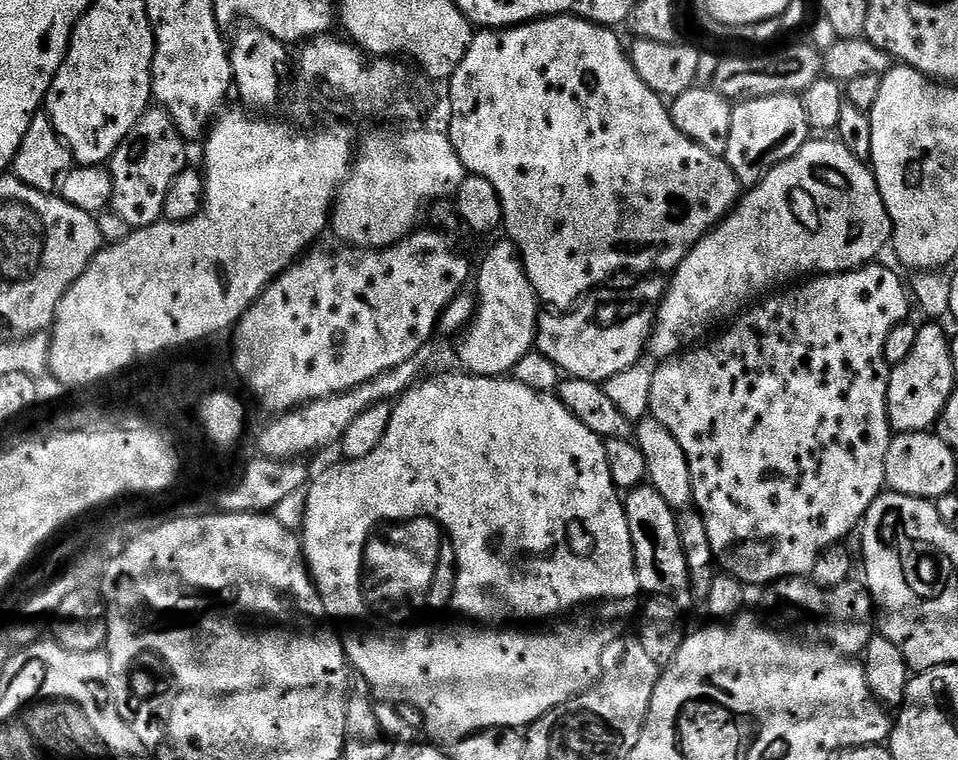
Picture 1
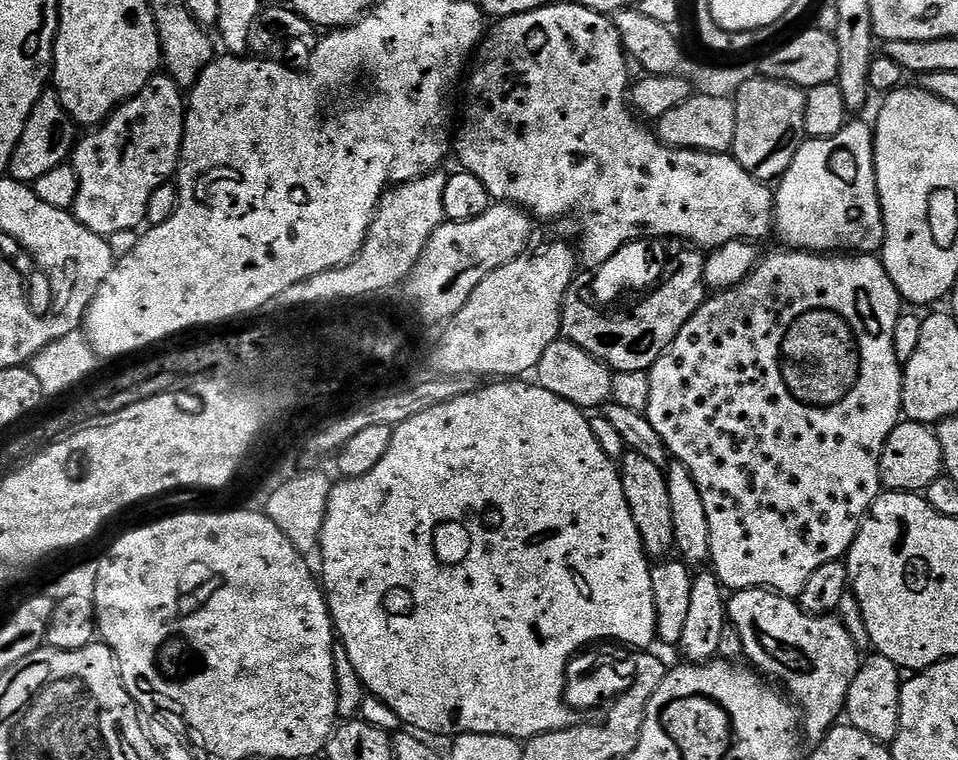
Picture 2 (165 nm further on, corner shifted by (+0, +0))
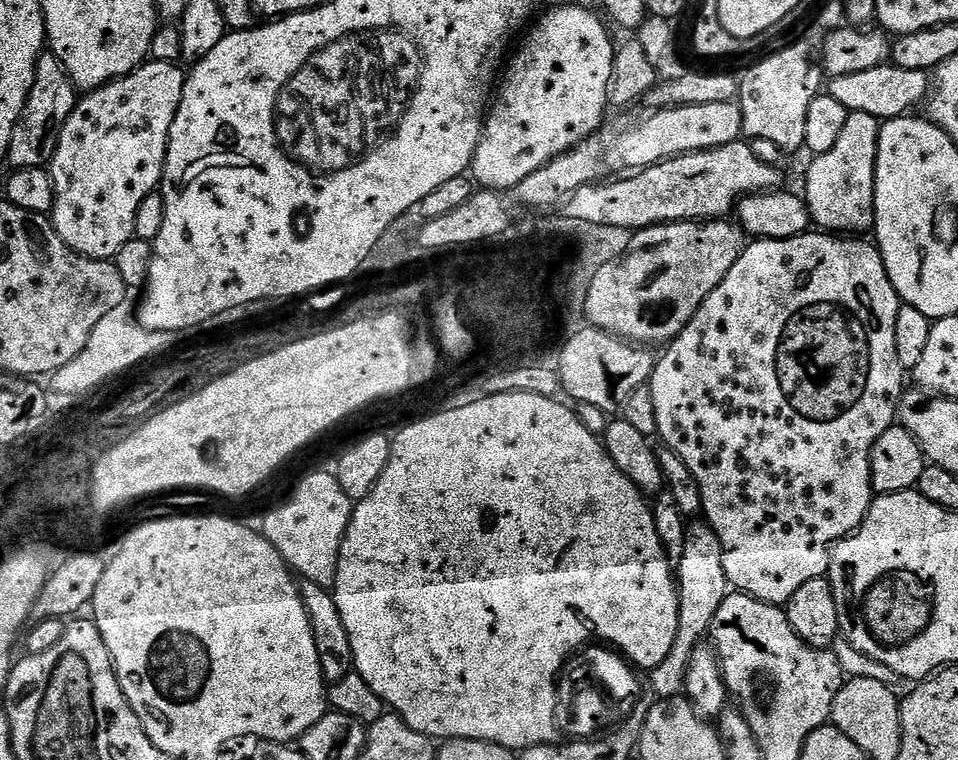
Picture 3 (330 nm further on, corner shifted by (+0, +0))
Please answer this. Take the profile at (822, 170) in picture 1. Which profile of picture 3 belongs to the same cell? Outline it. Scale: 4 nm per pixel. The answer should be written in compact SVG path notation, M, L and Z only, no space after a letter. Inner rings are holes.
M870 114L849 115L842 135L834 142L834 150L816 156L804 180L802 199L808 205L811 223L832 234L864 234L876 222L876 155L881 121Z

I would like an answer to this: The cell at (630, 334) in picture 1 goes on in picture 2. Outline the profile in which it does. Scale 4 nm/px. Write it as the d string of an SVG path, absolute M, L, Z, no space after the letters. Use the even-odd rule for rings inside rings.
M700 250L688 251L692 252L680 252L673 260L671 257L665 263L664 277L659 291L655 292L655 295L651 295L646 302L638 302L624 314L619 315L617 318L620 318L620 324L602 322L602 320L608 320L611 316L607 316L601 311L596 315L596 320L600 320L602 326L596 324L596 320L592 320L592 324L586 324L586 306L588 303L580 297L579 289L569 289L569 292L564 296L564 309L562 310L562 322L560 323L563 339L574 342L574 346L586 350L586 354L590 354L595 360L601 360L605 366L612 369L613 373L648 372L654 366L654 362L658 362L660 355L667 352L668 347L676 341L676 335L682 330L682 326L686 326L688 319L704 305L706 299L706 285L704 282L705 253Z

